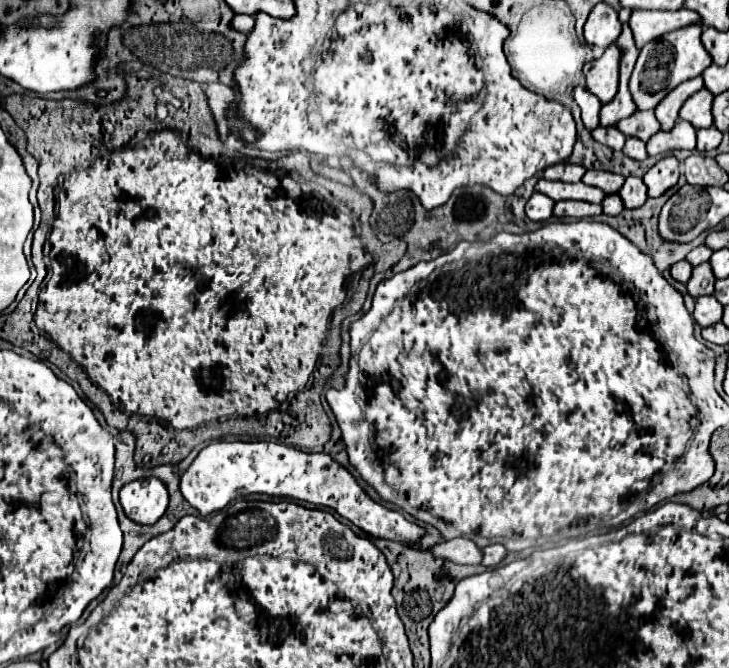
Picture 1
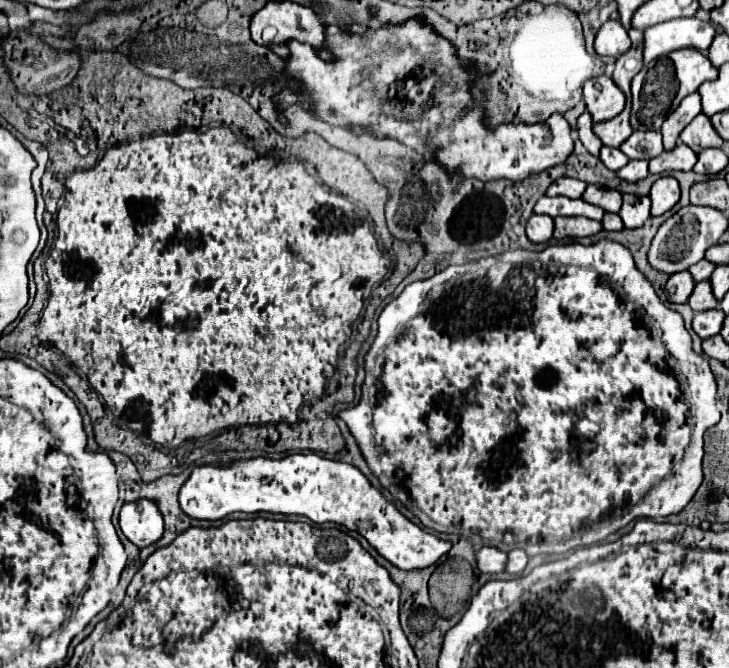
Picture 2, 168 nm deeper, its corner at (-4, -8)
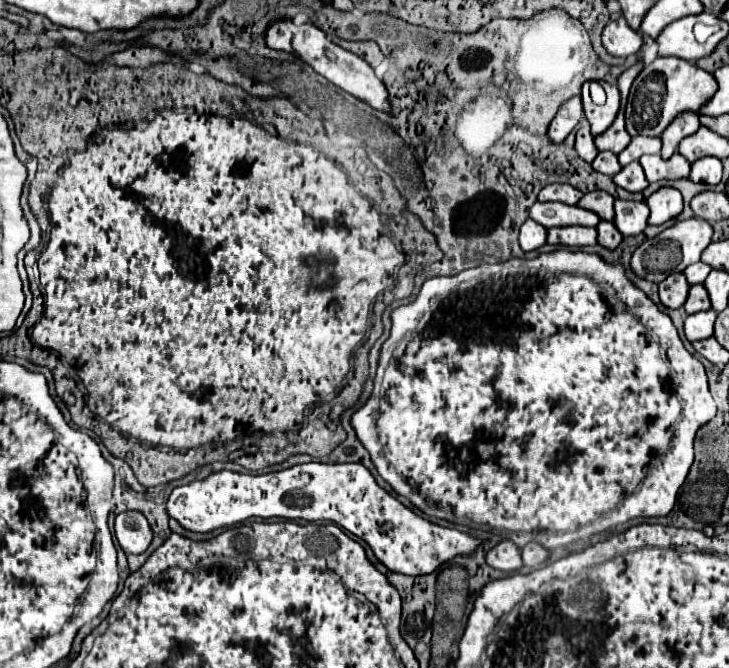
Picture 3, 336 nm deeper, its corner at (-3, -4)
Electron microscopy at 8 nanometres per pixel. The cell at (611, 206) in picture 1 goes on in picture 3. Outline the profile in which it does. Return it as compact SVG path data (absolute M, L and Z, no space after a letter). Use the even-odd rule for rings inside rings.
M600 221L596 229L598 229L598 243L608 249L616 249L618 243L622 241L622 233L614 227L612 221Z

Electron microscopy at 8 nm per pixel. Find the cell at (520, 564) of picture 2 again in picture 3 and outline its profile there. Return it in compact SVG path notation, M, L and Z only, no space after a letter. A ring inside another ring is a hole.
M528 543L522 547L522 561L526 567L540 567L548 557L548 551L538 543Z

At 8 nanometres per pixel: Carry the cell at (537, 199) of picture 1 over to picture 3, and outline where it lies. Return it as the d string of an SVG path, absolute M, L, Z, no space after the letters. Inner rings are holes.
M526 219L526 223L520 229L520 247L524 251L532 251L542 247L544 243L546 243L546 229L538 227L534 219Z

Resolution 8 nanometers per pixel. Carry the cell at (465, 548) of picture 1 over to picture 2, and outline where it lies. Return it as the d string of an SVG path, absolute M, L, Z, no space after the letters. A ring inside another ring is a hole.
M481 547L477 551L477 565L481 573L503 573L507 553L497 547Z

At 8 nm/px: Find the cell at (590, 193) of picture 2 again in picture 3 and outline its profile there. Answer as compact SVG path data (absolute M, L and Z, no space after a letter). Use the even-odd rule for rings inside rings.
M590 191L590 193L586 193L578 201L578 207L594 211L596 215L600 215L600 219L606 219L606 221L614 219L614 197L606 195L606 191Z

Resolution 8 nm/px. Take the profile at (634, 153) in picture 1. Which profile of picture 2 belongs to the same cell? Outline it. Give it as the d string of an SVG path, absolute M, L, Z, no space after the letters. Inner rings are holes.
M629 161L623 169L617 171L619 179L629 181L629 183L637 183L641 179L645 179L649 175L647 171L647 161Z

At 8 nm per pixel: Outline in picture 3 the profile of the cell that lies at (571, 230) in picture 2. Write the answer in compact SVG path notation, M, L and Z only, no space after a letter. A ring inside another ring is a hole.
M552 227L548 231L548 243L552 245L572 245L572 247L586 247L596 245L596 229L592 227Z

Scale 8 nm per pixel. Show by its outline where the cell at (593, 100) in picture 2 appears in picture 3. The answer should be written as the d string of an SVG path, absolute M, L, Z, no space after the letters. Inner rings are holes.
M602 81L602 87L606 91L606 103L604 105L596 105L590 99L590 91L588 91L588 83L582 85L582 103L584 103L584 115L592 127L592 135L600 135L602 131L606 131L612 121L616 119L616 113L620 109L620 93L618 87L612 83Z

